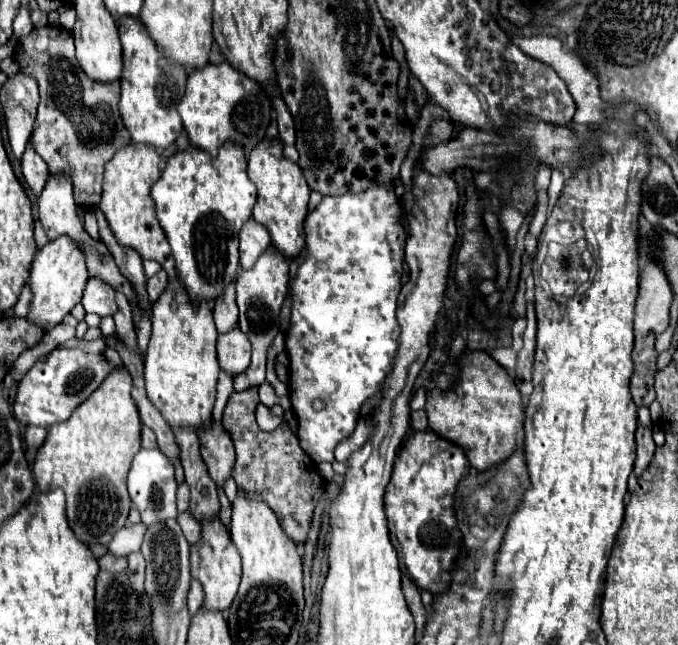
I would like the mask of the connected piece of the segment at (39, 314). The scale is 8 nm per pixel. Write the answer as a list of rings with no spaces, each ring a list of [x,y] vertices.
[[[59,236],[59,240],[47,242],[33,260],[33,268],[29,276],[33,302],[27,318],[45,330],[61,324],[61,320],[71,312],[71,308],[81,300],[87,280],[89,280],[89,272],[83,260],[83,252],[79,252],[79,246],[69,236]]]

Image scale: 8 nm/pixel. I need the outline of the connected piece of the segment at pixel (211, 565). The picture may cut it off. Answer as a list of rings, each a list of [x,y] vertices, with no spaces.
[[[219,518],[207,520],[201,530],[201,540],[191,546],[191,574],[203,584],[205,590],[205,606],[209,610],[225,610],[237,594],[237,586],[241,580],[241,556],[231,544],[229,530],[223,526]]]

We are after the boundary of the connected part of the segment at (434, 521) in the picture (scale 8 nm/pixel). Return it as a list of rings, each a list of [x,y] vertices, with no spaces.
[[[415,432],[407,438],[405,446],[399,450],[391,480],[385,488],[385,516],[387,516],[391,542],[401,552],[411,580],[419,588],[429,590],[431,594],[439,594],[447,588],[451,566],[463,550],[461,532],[457,528],[457,520],[453,512],[453,494],[455,494],[459,480],[465,474],[469,474],[469,462],[457,444],[437,436],[435,432]]]

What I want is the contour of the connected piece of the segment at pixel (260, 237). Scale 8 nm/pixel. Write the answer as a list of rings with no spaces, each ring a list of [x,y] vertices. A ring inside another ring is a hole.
[[[247,220],[239,232],[239,252],[241,252],[241,268],[249,270],[257,258],[271,246],[271,238],[261,224],[255,220]]]

